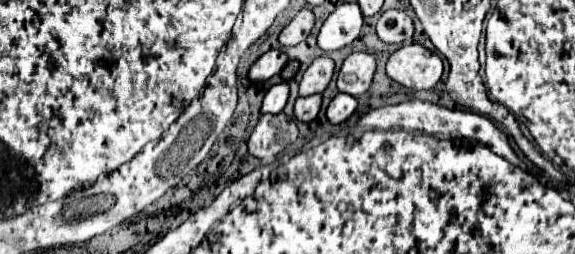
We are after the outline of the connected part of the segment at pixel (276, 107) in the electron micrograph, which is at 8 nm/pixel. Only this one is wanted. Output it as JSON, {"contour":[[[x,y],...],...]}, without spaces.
{"contour":[[[279,82],[279,84],[271,86],[263,98],[261,114],[279,114],[287,104],[287,96],[289,96],[289,84],[287,82]]]}

